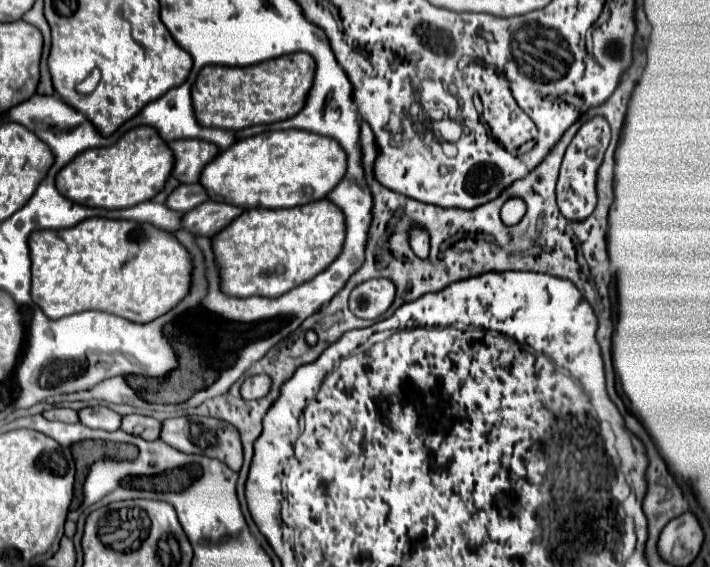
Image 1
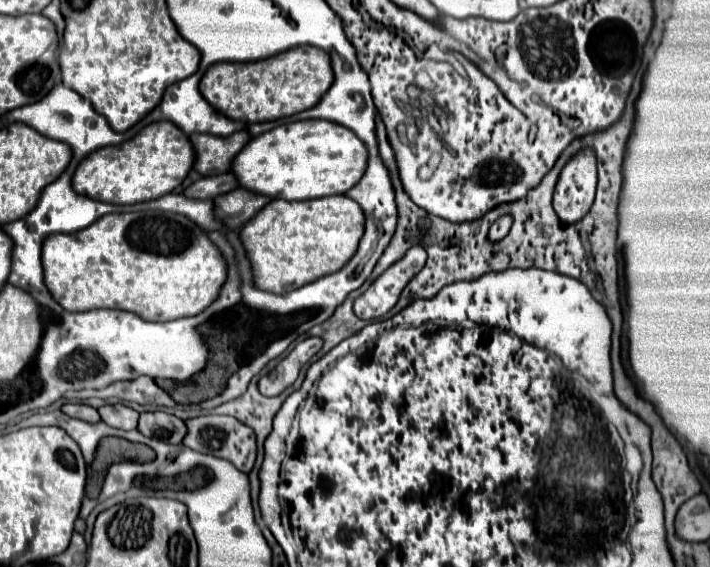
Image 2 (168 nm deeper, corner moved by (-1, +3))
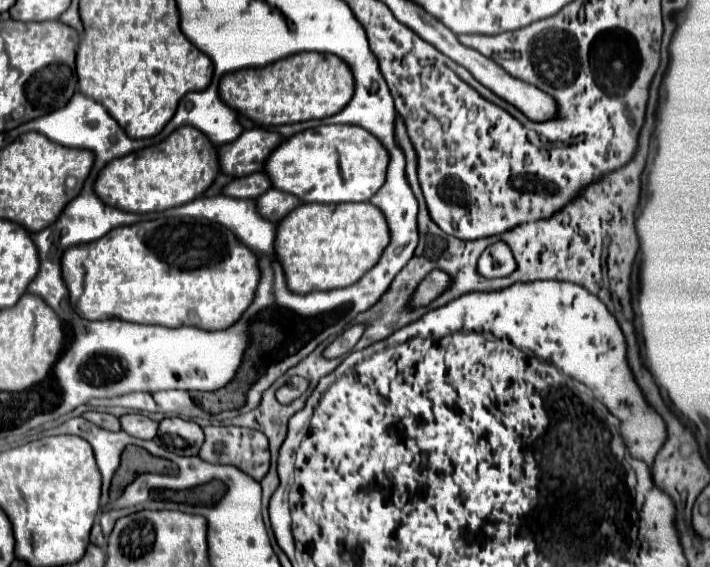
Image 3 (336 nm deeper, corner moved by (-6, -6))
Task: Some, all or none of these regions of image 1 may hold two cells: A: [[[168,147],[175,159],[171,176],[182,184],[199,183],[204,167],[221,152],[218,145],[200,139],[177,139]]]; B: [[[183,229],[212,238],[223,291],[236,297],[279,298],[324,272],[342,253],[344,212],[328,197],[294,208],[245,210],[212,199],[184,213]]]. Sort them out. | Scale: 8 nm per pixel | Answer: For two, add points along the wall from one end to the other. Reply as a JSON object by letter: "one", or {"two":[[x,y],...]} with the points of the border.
{"A":"one","B":{"two":[[245,210],[228,224],[211,237]]}}

